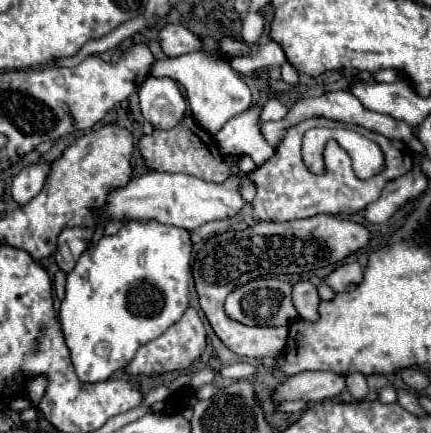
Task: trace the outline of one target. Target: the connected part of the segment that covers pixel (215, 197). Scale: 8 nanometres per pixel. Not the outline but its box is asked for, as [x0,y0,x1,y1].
[97,171,247,231]

